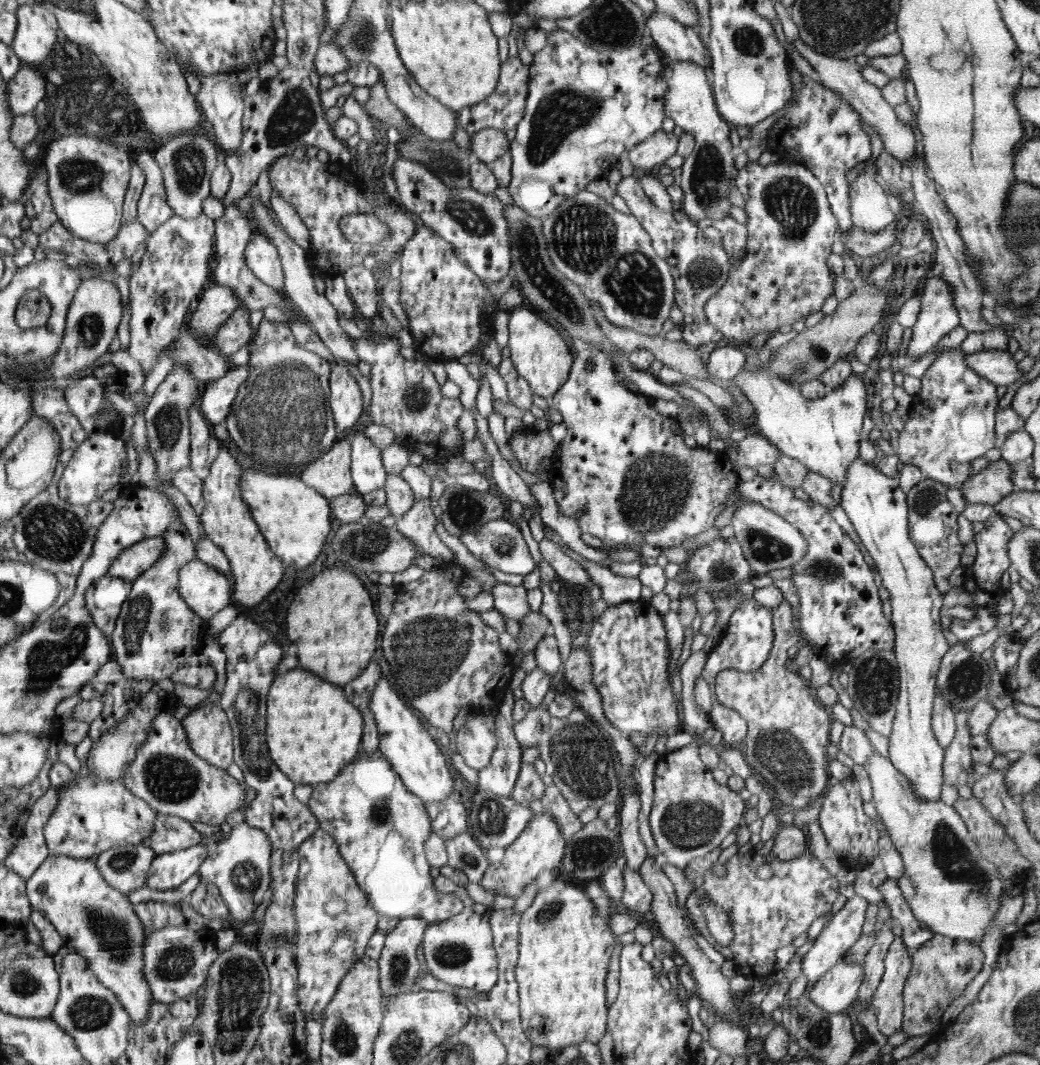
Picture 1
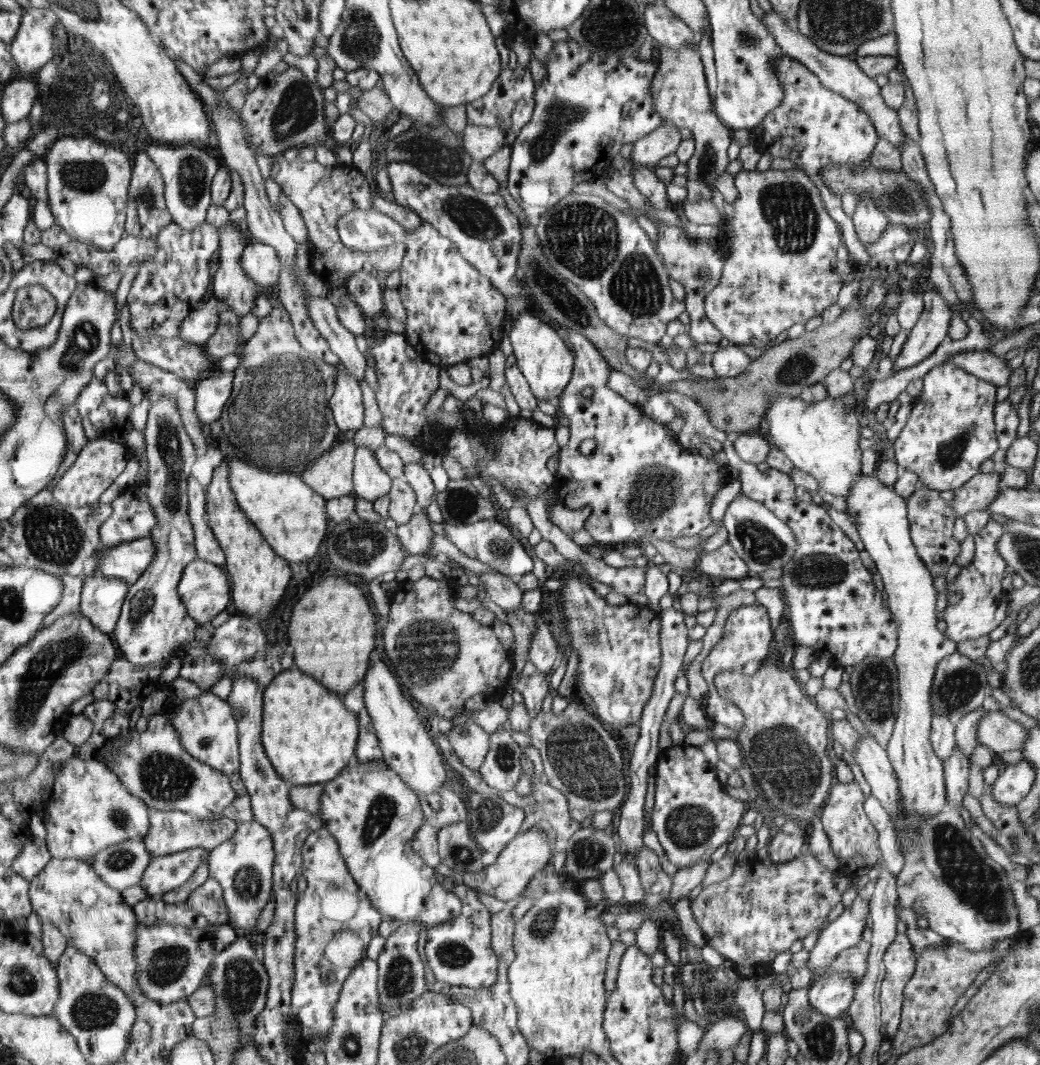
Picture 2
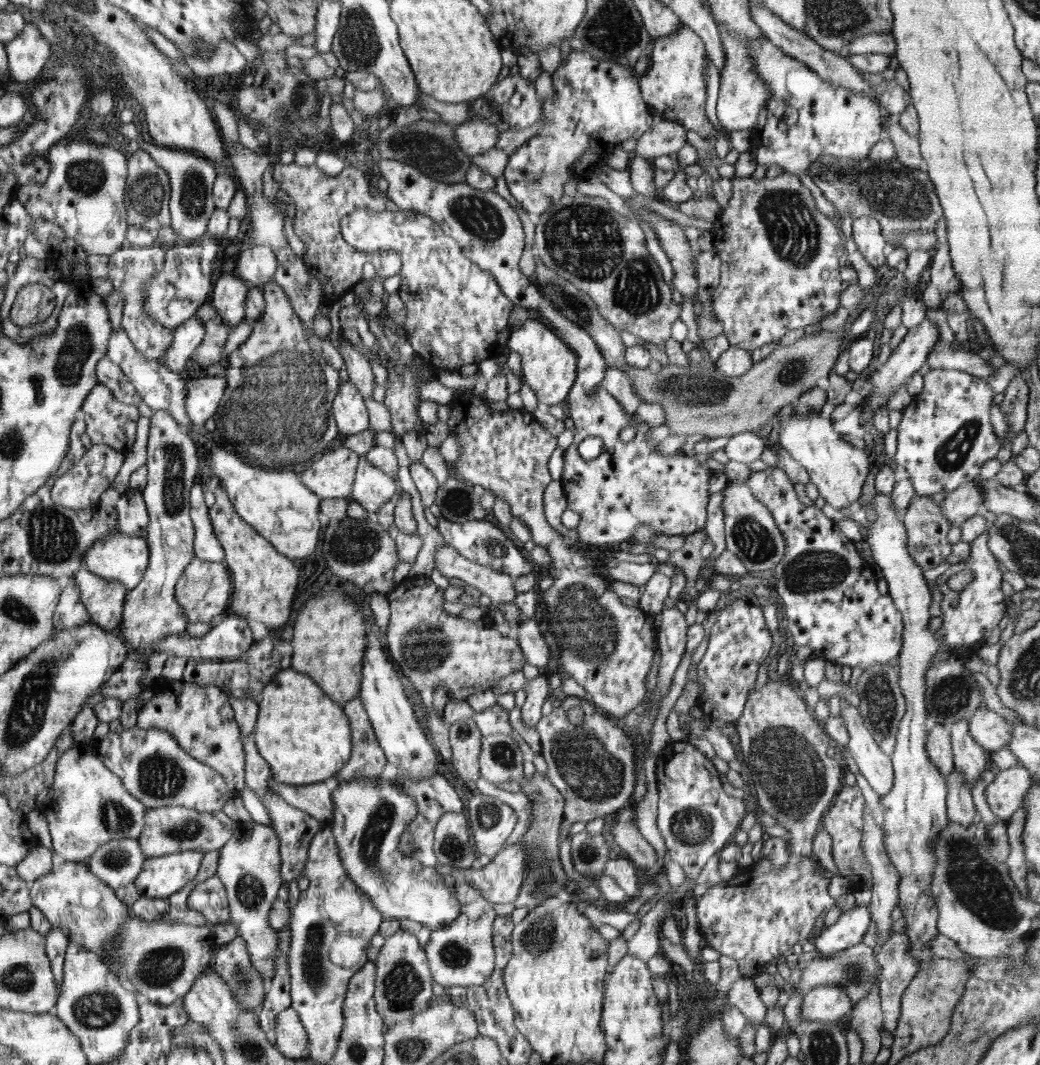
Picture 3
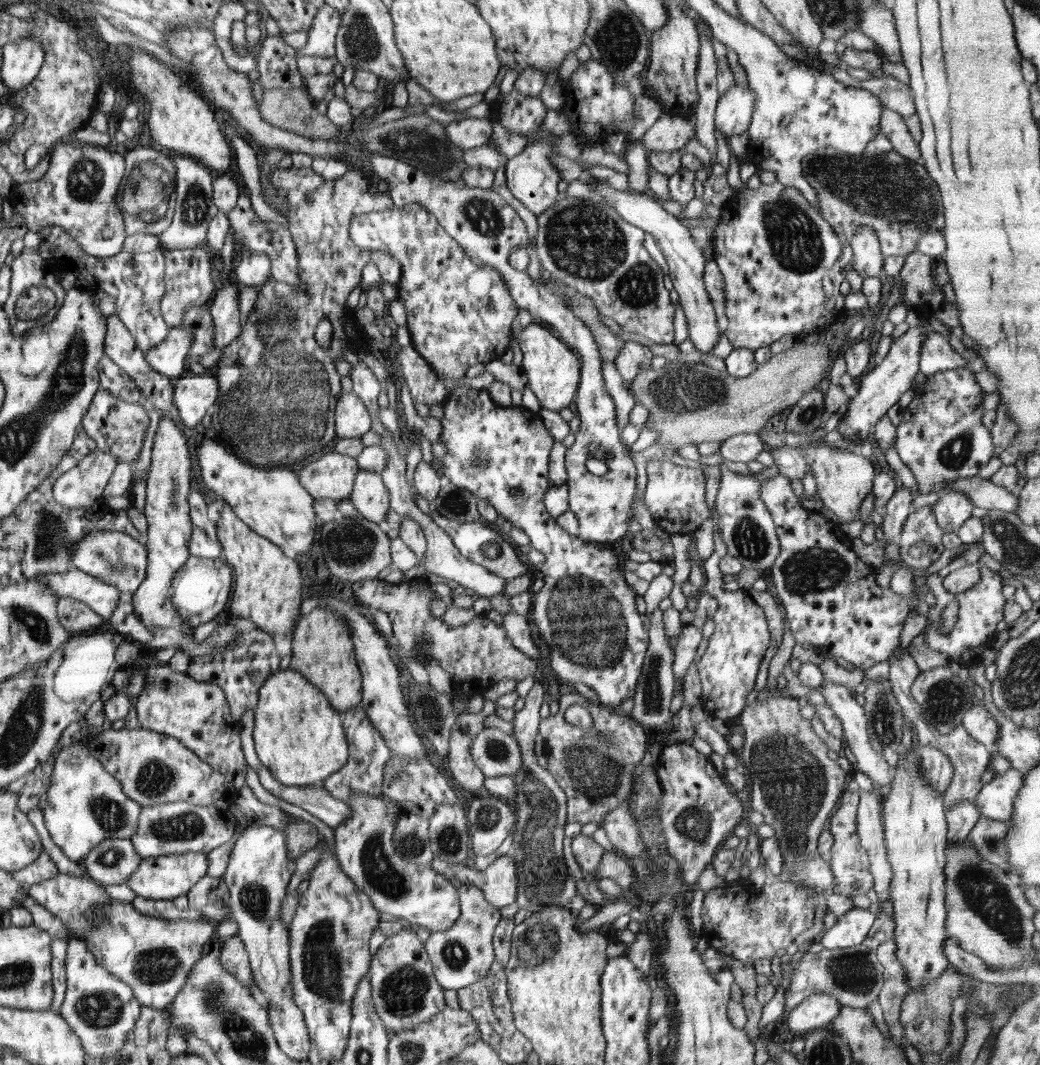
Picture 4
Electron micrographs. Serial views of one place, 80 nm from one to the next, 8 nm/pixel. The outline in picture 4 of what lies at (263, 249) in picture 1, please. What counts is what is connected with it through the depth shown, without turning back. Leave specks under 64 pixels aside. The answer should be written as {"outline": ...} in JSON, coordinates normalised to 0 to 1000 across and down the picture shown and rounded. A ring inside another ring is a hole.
{"outline":[[[237,237],[233,238],[227,253],[223,254],[222,262],[230,269],[250,269],[261,259],[261,246],[256,238]]]}

